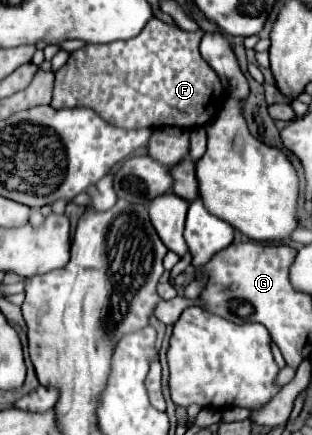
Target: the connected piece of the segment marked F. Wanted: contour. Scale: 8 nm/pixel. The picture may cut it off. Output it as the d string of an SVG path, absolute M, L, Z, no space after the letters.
M151 17L145 29L127 41L113 41L105 45L85 45L83 49L71 53L69 61L55 73L55 89L51 107L77 107L85 105L101 113L111 125L121 125L123 129L143 129L143 127L201 127L217 117L221 105L225 103L225 87L217 73L205 63L199 53L199 41L203 29L183 31L177 25L163 23L157 17Z

